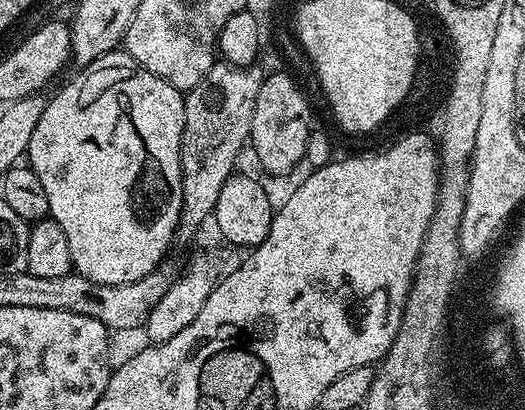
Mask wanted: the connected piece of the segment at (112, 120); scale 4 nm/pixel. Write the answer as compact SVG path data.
M118 48L111 53L97 58L92 64L76 71L78 74L58 92L46 101L43 116L39 116L39 124L35 124L35 132L31 132L31 144L27 151L27 165L33 169L35 176L43 184L47 192L49 217L63 228L67 235L67 248L71 248L73 270L87 276L92 282L99 284L127 284L147 276L151 271L166 261L165 252L176 237L177 225L181 219L183 180L181 179L181 133L183 132L183 116L185 100L182 91L176 90L167 80L147 72L124 49Z

